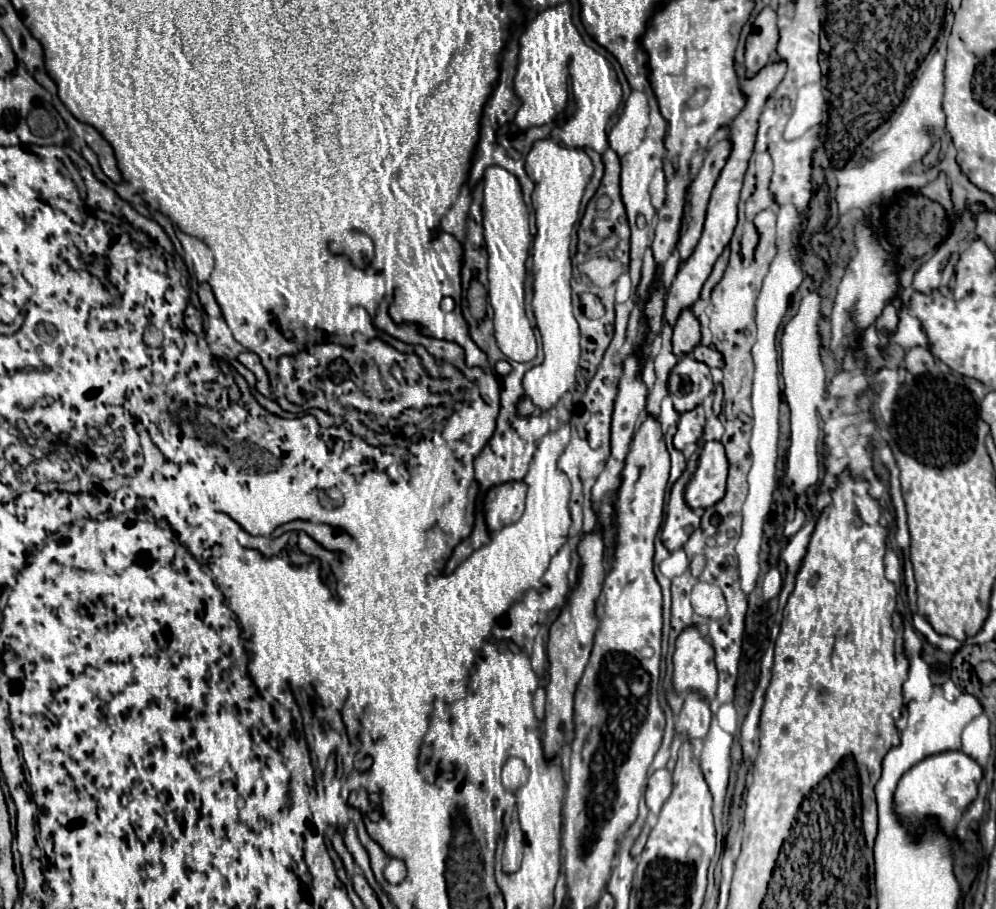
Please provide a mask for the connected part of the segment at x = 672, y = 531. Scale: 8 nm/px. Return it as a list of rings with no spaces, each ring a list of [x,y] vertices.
[[[696,450],[694,456],[688,460],[688,470],[680,476],[680,482],[672,486],[670,502],[666,508],[666,520],[662,526],[662,544],[670,552],[682,548],[688,542],[690,534],[700,526],[700,516],[694,510],[688,510],[688,506],[684,506],[684,486],[688,484],[688,478],[696,466],[698,454],[700,450]]]

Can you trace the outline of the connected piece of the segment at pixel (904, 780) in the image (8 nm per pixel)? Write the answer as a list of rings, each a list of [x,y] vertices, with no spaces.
[[[940,752],[928,756],[900,778],[896,790],[896,810],[900,810],[908,822],[912,822],[912,818],[928,818],[928,814],[936,814],[936,818],[940,818],[940,826],[954,836],[956,824],[960,822],[964,810],[976,798],[980,780],[980,764],[964,752]]]

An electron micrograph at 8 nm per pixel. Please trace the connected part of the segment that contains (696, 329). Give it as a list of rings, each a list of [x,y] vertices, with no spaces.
[[[686,308],[674,326],[674,338],[672,338],[674,354],[678,358],[684,358],[698,344],[700,344],[700,320],[694,316],[692,308]]]

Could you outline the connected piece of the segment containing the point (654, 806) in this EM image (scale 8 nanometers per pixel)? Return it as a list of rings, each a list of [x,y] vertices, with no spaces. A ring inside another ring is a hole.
[[[666,768],[656,770],[648,778],[648,786],[646,786],[646,804],[648,804],[652,814],[660,812],[662,804],[670,796],[670,792],[672,792],[672,774]]]

